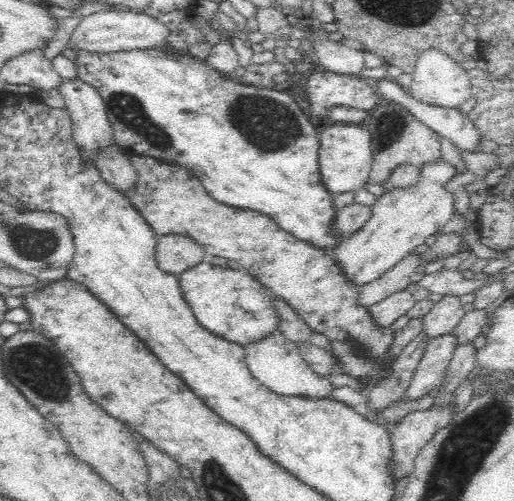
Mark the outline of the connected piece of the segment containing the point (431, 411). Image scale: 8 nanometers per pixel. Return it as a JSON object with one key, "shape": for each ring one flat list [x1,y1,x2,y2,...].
{"shape":[[447,405,442,409,429,407,424,411,414,411,403,417,400,423,389,427,393,481,408,477,413,472,415,458,430,438,440,428,448,425,455,407,456,405]]}

